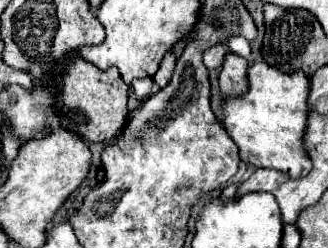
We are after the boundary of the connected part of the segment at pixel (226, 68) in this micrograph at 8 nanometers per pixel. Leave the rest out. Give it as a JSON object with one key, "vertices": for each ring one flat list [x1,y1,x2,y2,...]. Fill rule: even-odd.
{"vertices":[[236,53,226,55,226,63,220,71,220,93,222,97,236,97,248,91,248,63]]}

